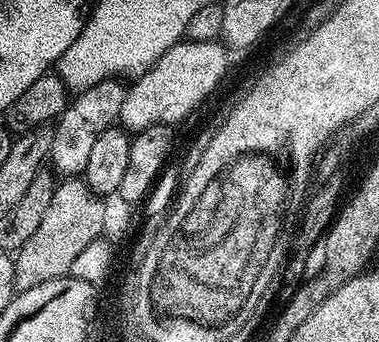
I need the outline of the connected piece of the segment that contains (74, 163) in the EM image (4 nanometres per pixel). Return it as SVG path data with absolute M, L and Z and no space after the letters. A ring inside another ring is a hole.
M111 77L92 85L87 91L77 92L67 102L62 116L53 124L54 136L49 162L57 172L63 171L63 176L74 177L82 173L88 165L92 145L105 130L113 128L119 122L118 114L124 105L127 89L127 84L120 82L122 81Z

